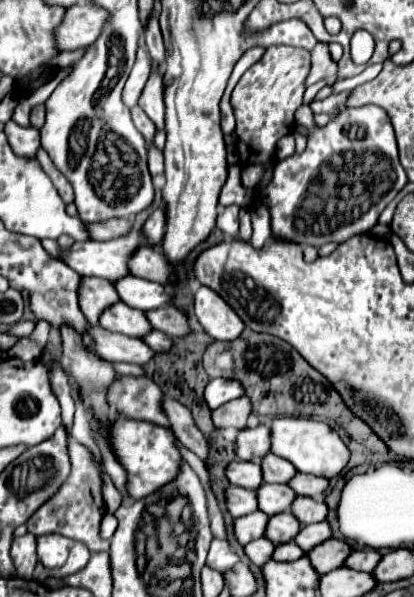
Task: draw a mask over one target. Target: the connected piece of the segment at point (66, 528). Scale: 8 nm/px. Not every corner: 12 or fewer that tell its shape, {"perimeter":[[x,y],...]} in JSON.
{"perimeter":[[70,439],[70,477],[30,517],[36,537],[58,533],[92,553],[106,515],[100,463]]}

